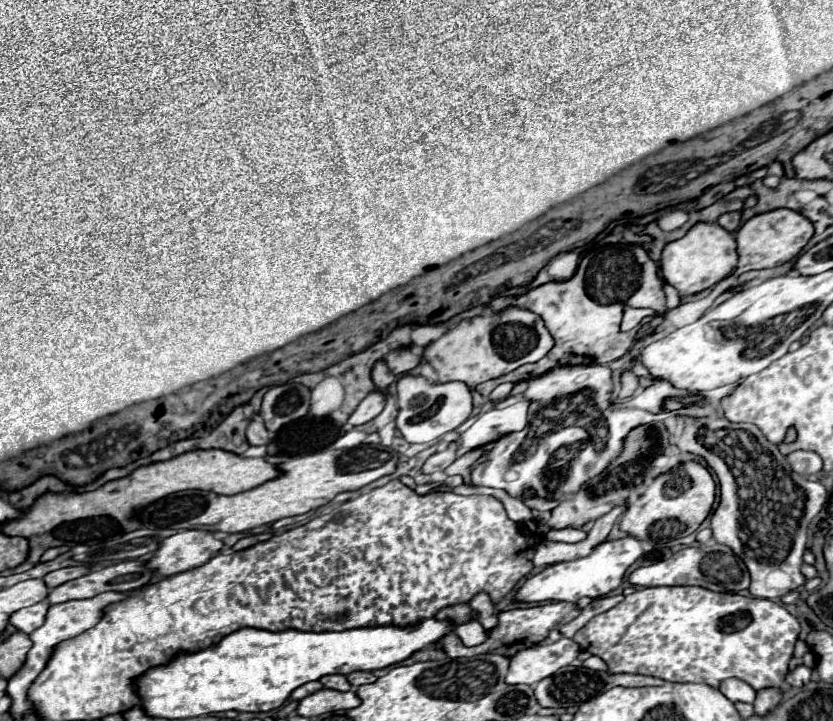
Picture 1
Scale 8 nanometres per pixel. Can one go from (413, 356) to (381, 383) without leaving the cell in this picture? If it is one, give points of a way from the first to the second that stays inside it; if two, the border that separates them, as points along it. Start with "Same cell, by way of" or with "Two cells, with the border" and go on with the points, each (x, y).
Two cells, with the border (384, 360), (387, 364), (387, 367), (391, 370), (391, 373), (394, 373), (397, 377)

